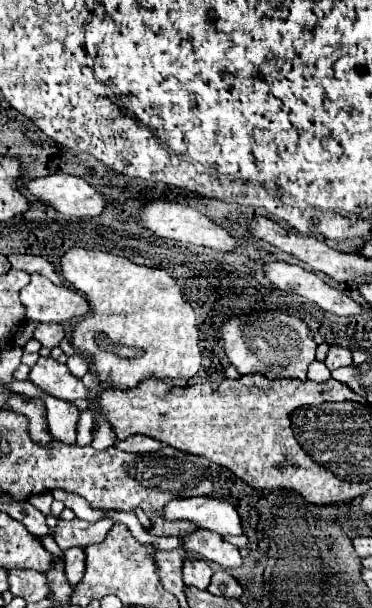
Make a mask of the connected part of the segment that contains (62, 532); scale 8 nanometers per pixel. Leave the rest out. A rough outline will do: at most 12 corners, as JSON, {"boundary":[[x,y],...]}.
{"boundary":[[58,520],[54,540],[62,550],[98,544],[116,520]]}

